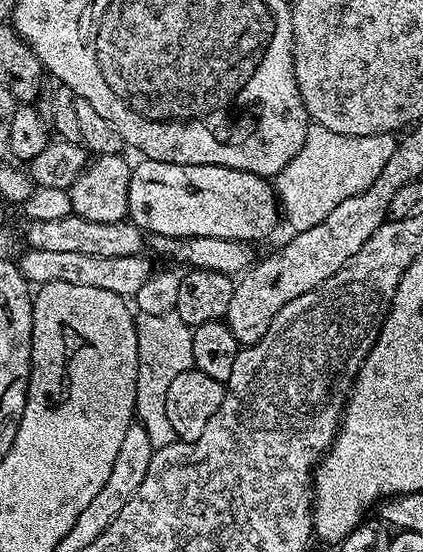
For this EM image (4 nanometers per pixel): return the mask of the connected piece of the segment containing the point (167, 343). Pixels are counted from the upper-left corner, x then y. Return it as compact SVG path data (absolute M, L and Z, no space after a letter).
M174 310L167 314L140 314L137 321L137 341L139 342L139 374L137 375L136 423L147 430L154 450L174 443L177 440L175 430L167 419L167 389L171 381L193 367L191 338L193 329Z

